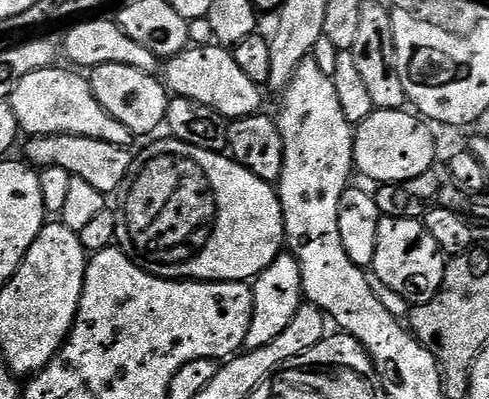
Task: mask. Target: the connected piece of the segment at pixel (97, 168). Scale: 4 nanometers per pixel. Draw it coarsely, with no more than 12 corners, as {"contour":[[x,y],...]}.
{"contour":[[36,134],[25,157],[113,196],[131,181],[133,149]]}

